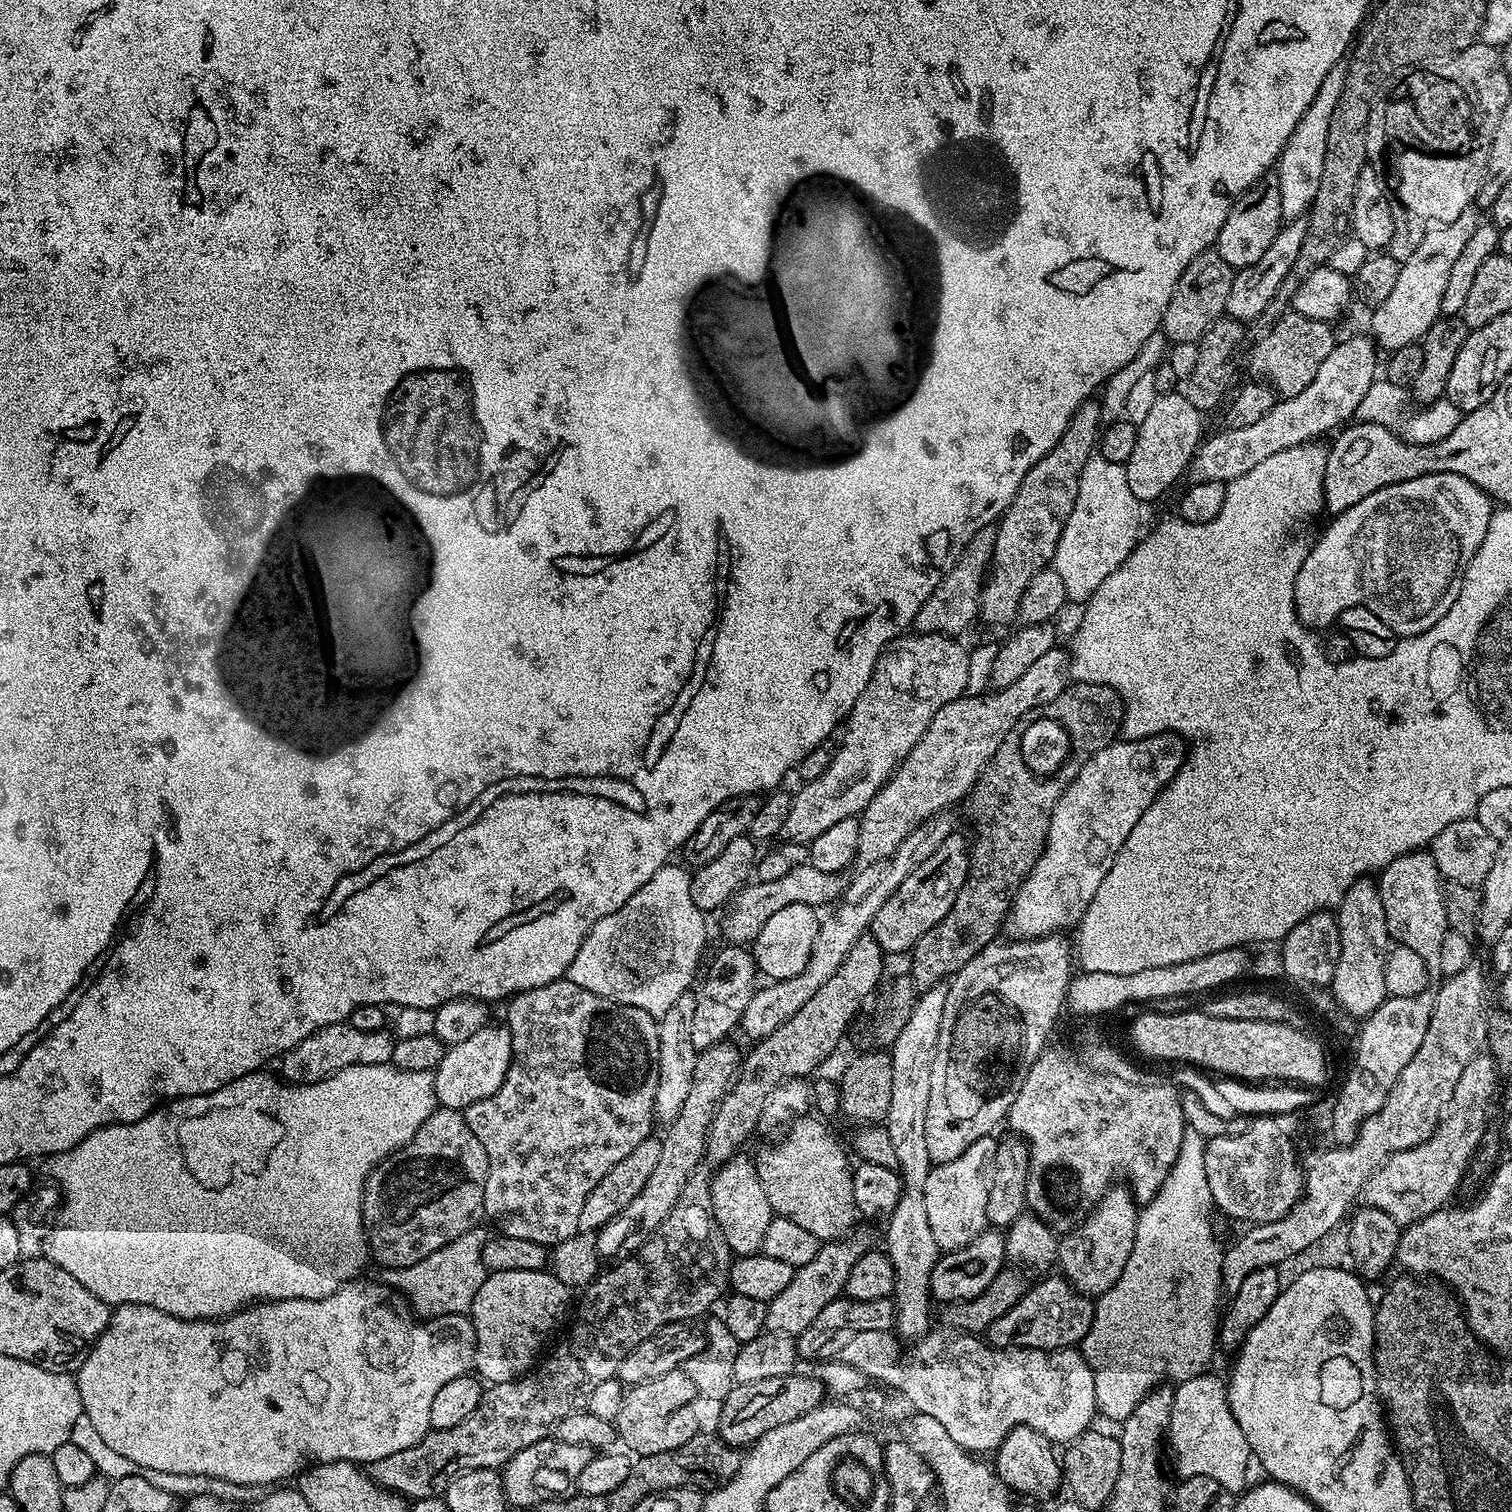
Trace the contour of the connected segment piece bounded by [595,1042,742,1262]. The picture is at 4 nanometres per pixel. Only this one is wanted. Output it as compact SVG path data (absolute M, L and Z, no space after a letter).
M732 1042L715 1044L703 1049L697 1055L694 1062L694 1078L690 1082L690 1091L688 1097L686 1097L686 1103L682 1106L678 1118L674 1118L671 1124L667 1125L665 1132L668 1133L662 1136L660 1140L658 1163L654 1165L649 1181L646 1182L646 1186L638 1194L638 1198L634 1198L634 1202L630 1202L630 1206L626 1206L617 1216L610 1218L610 1222L603 1224L595 1233L596 1249L605 1261L619 1262L626 1256L634 1255L648 1241L648 1237L654 1234L654 1230L658 1230L658 1226L668 1217L670 1210L674 1210L682 1190L688 1185L689 1178L701 1167L704 1158L704 1145L708 1142L708 1131L712 1125L712 1119L716 1117L716 1109L719 1108L722 1098L726 1095L728 1089L732 1087L732 1081L736 1079L741 1063L742 1052L739 1052L732 1045Z

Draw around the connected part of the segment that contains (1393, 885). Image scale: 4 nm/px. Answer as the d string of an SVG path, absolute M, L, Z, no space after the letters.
M1417 850L1394 858L1394 862L1379 869L1378 887L1389 937L1399 947L1414 950L1414 954L1426 962L1429 973L1439 973L1438 958L1442 951L1442 938L1446 938L1450 929L1444 905L1445 885L1431 851Z

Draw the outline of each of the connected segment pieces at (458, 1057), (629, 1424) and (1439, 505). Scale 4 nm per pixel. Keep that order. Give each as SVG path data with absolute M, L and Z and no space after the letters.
M490 1022L478 1034L466 1038L466 1042L451 1045L434 1073L439 1107L463 1110L482 1098L490 1098L502 1086L511 1064L512 1035L503 1023Z
M683 1367L670 1370L670 1374L661 1374L659 1378L650 1378L650 1382L631 1385L624 1393L622 1410L618 1410L618 1418L614 1422L619 1443L637 1457L662 1454L662 1450L678 1450L678 1446L686 1446L686 1442L690 1442L690 1438L694 1438L702 1428L696 1417L696 1400L696 1387Z
M1426 474L1418 478L1410 478L1410 482L1398 482L1386 486L1382 490L1372 492L1366 498L1362 498L1362 502L1350 506L1344 512L1335 513L1331 517L1332 521L1329 522L1328 529L1317 538L1316 545L1312 544L1307 549L1305 560L1302 562L1297 580L1294 582L1294 606L1300 623L1313 630L1321 630L1320 628L1328 630L1339 621L1342 610L1346 610L1350 606L1362 606L1366 610L1378 614L1378 618L1382 618L1382 622L1386 622L1386 626L1390 626L1390 630L1394 630L1397 637L1417 636L1430 630L1430 626L1434 626L1434 622L1438 622L1438 618L1442 618L1442 614L1446 614L1446 610L1450 610L1450 606L1454 606L1454 602L1462 590L1462 578L1466 574L1466 566L1470 566L1470 558L1474 558L1474 554L1478 554L1478 546L1482 546L1482 538L1486 538L1486 530L1490 526L1493 511L1494 502L1486 493L1478 490L1478 486L1474 486L1474 482L1470 482L1458 474Z

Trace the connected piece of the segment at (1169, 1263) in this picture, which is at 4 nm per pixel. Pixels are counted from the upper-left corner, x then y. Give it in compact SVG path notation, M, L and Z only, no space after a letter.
M1185 1127L1182 1134L1182 1148L1178 1150L1178 1158L1174 1158L1174 1166L1170 1170L1170 1174L1166 1174L1166 1182L1162 1182L1154 1199L1147 1201L1139 1209L1136 1218L1134 1250L1130 1250L1130 1258L1126 1258L1126 1270L1122 1270L1122 1278L1118 1278L1115 1286L1095 1301L1096 1313L1092 1319L1092 1325L1078 1345L1079 1351L1083 1352L1084 1357L1088 1359L1088 1365L1094 1374L1096 1411L1101 1417L1105 1416L1108 1420L1116 1420L1115 1422L1122 1422L1126 1418L1130 1418L1134 1406L1138 1406L1138 1402L1142 1402L1142 1398L1147 1392L1163 1385L1165 1381L1179 1382L1203 1373L1209 1367L1207 1364L1211 1362L1212 1355L1218 1352L1218 1309L1221 1307L1224 1252L1222 1244L1220 1248L1219 1242L1212 1237L1212 1212L1214 1213L1214 1205L1210 1194L1210 1182L1206 1182L1206 1141L1202 1134L1198 1134L1198 1130Z

